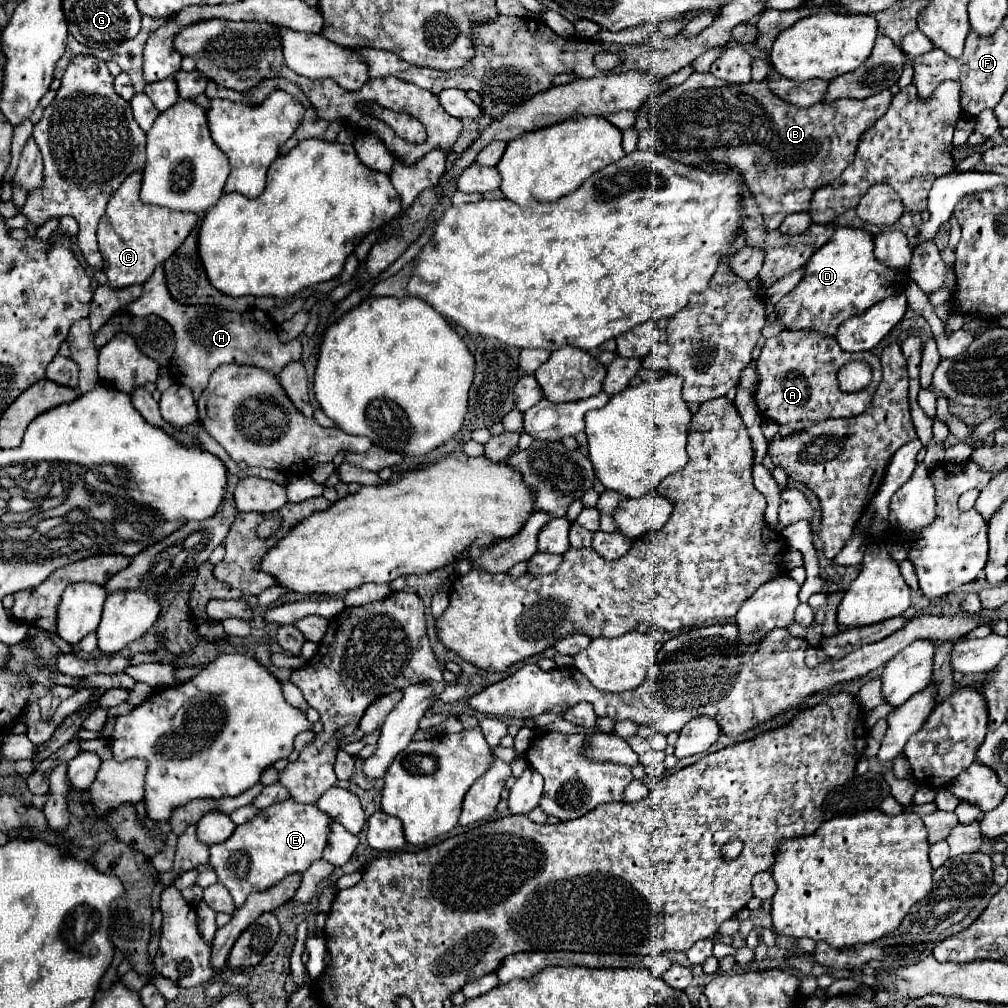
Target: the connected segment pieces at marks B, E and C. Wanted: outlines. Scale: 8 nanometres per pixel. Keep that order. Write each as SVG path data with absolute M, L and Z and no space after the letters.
M692 73L682 85L676 85L638 111L634 129L638 131L638 149L652 149L666 155L672 161L698 167L702 163L722 163L730 169L736 169L750 193L756 197L756 205L764 215L764 227L774 231L780 227L786 215L808 211L808 203L816 189L834 181L844 167L848 167L856 155L860 135L884 115L888 103L892 101L890 91L872 95L862 101L836 99L832 103L816 103L808 109L792 107L768 87L768 80L750 81L750 83L728 83L712 73Z
M286 799L260 811L252 821L238 825L226 843L210 845L210 863L220 883L230 891L236 909L258 891L278 885L284 877L304 873L314 861L322 859L322 851L332 833L332 819L316 805L300 805Z
M132 173L124 179L120 189L110 197L104 217L98 225L98 245L104 257L104 273L112 289L146 283L156 265L164 263L180 243L188 237L188 231L198 223L198 215L178 213L158 205L144 205L138 199L142 173Z

